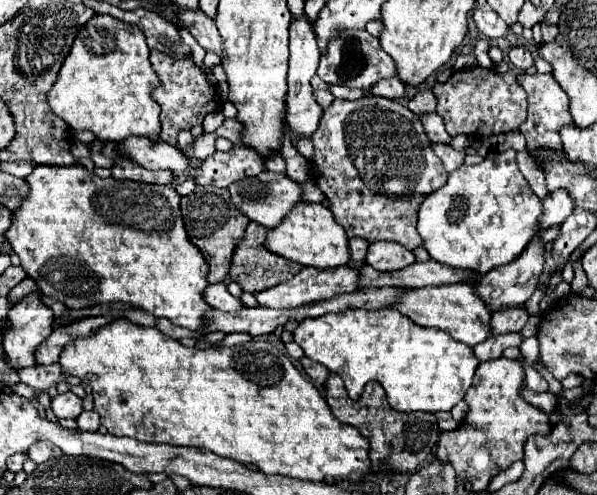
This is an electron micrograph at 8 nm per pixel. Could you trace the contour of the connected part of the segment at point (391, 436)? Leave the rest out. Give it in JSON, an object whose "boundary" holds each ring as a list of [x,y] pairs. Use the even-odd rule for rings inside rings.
{"boundary":[[[330,373],[330,377],[326,379],[326,401],[338,421],[360,429],[360,433],[366,439],[370,439],[372,469],[378,469],[378,463],[384,463],[388,471],[414,473],[424,465],[424,461],[428,461],[434,445],[438,443],[440,429],[434,413],[422,413],[422,411],[398,413],[386,401],[386,393],[382,385],[378,385],[378,381],[366,383],[364,393],[360,395],[358,401],[354,401],[348,397],[346,387],[342,385],[342,379],[336,373]]]}

